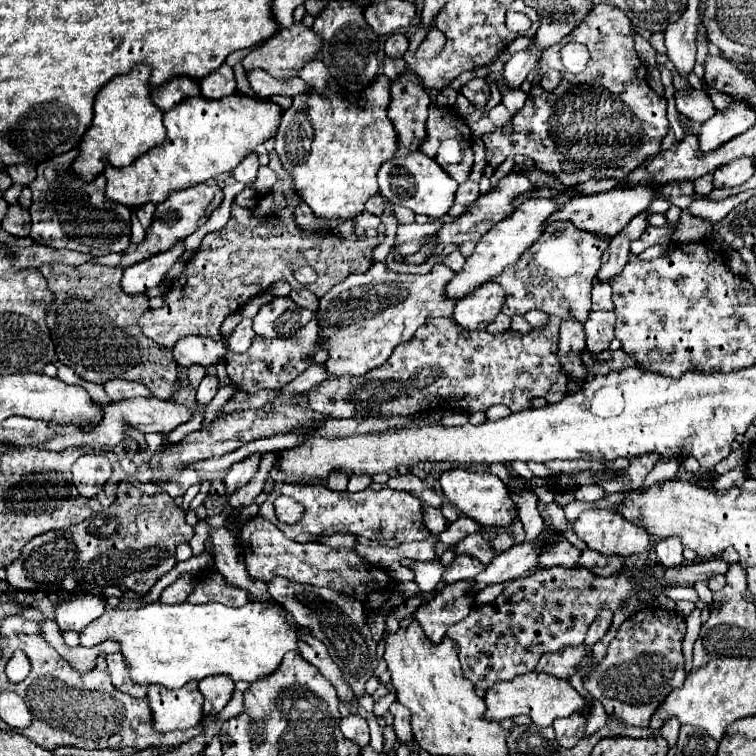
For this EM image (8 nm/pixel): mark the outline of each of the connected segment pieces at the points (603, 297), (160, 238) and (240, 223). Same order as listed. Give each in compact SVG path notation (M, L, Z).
M594 284L594 288L592 288L592 310L614 312L610 284Z
M196 184L190 188L178 190L178 192L170 192L170 196L164 202L156 204L156 214L152 218L152 224L150 224L144 240L136 246L128 246L122 252L122 260L120 260L118 268L128 268L132 264L138 264L138 262L154 256L154 254L170 250L180 240L188 238L200 224L204 224L208 220L208 216L220 206L220 202L222 202L222 190L220 188L212 190L212 184Z
M276 166L276 172L282 174L280 184L256 208L248 210L232 204L228 224L204 236L198 254L188 260L184 272L172 282L164 296L164 306L160 310L148 310L138 318L138 326L150 340L166 348L174 348L180 338L192 334L222 340L220 326L228 314L236 312L256 294L266 292L278 280L290 282L292 288L302 288L292 274L306 264L318 274L318 280L308 286L318 298L350 274L358 274L358 240L346 240L332 232L300 230L292 214L300 200L294 196L290 174L280 166Z

